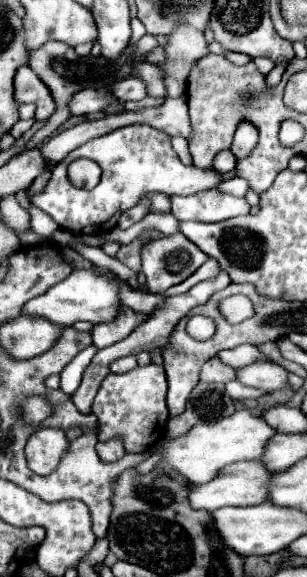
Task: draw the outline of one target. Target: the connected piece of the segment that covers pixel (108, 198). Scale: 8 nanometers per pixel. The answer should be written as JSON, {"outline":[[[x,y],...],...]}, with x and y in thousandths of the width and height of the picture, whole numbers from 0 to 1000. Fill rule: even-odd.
{"outline":[[[404,218],[345,236],[306,239],[274,253],[228,263],[195,284],[176,288],[169,305],[130,340],[104,343],[104,354],[156,367],[176,385],[248,406],[345,406],[384,388],[397,367],[443,357],[469,333],[554,333],[567,336],[632,336],[651,329],[697,326],[720,315],[710,298],[697,293],[651,295],[632,284],[599,288],[580,267],[554,253],[554,236],[495,218]],[[254,274],[293,274],[332,291],[332,308],[313,326],[248,326],[215,298],[221,284]]]}

